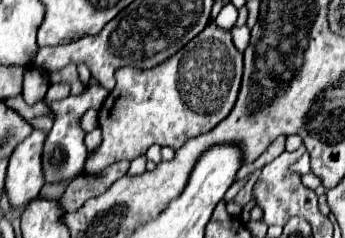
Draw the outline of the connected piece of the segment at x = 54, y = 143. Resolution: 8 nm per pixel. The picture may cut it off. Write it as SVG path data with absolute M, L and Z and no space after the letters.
M90 86L86 88L82 94L78 96L68 96L64 100L58 102L48 102L48 106L58 114L54 120L54 128L50 130L46 142L44 142L44 152L42 152L42 172L44 172L44 182L52 184L52 182L68 182L74 180L76 176L82 174L88 150L84 144L84 130L78 126L78 118L90 110L90 108L98 108L102 106L104 98L108 96L108 92L102 86Z

